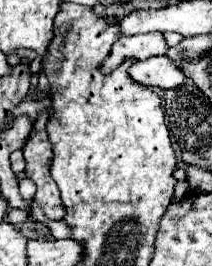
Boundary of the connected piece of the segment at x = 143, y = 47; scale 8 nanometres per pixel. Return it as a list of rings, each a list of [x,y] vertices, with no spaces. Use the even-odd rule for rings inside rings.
[[[151,32],[151,34],[141,34],[141,36],[121,36],[117,44],[113,44],[109,58],[103,62],[101,72],[113,72],[125,58],[137,58],[137,60],[147,60],[151,56],[165,54],[169,50],[163,34]]]

